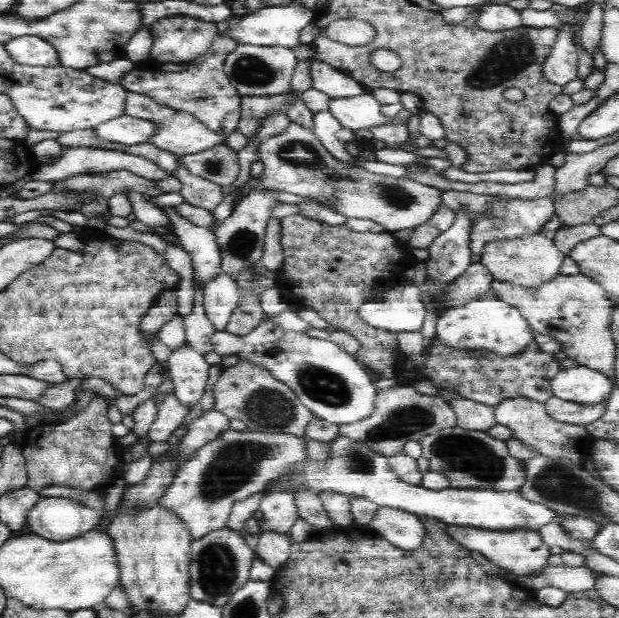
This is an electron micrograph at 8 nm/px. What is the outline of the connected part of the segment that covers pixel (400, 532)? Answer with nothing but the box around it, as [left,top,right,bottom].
[369,505,424,549]

